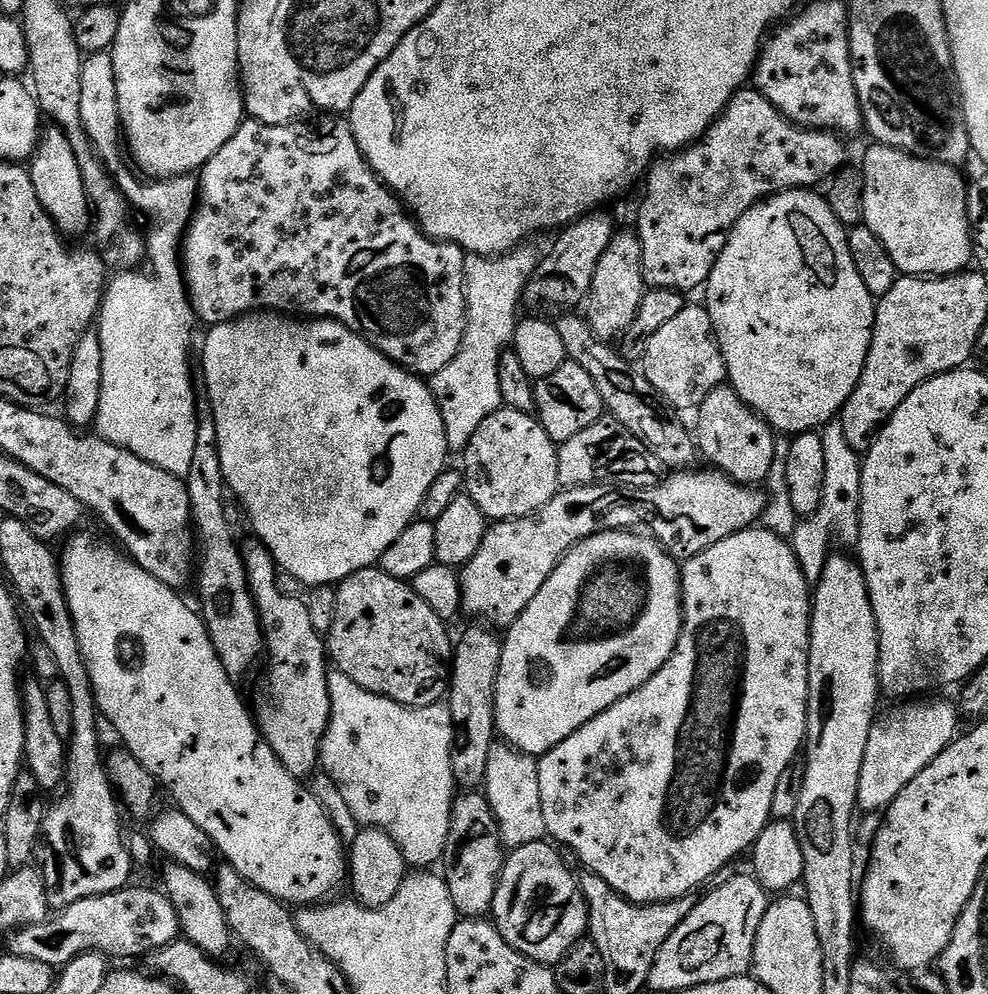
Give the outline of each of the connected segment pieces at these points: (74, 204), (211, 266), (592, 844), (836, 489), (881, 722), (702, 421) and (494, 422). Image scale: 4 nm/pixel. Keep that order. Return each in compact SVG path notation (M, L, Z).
M55 126L43 129L28 173L34 182L34 194L38 194L38 202L42 202L48 217L56 224L56 229L68 238L80 236L83 232L85 235L94 217L88 202L86 186L82 182L82 170L78 170L78 158L74 158L74 146L70 146L70 138L66 138L62 129Z
M251 118L245 119L244 123L238 126L234 138L230 138L230 142L226 142L226 146L222 146L222 150L218 150L218 154L214 154L214 158L210 158L210 162L206 162L204 167L200 169L198 173L196 211L192 213L192 222L189 224L182 241L182 271L184 274L184 283L188 291L188 298L192 301L192 311L195 319L197 321L205 320L205 325L211 326L213 324L221 324L227 320L235 320L237 316L251 314L257 310L275 310L281 314L299 314L304 318L337 320L338 322L342 322L350 330L357 332L365 340L369 340L378 351L386 354L386 358L390 358L394 363L401 364L409 372L414 372L421 378L430 378L434 374L438 374L438 370L442 370L442 366L446 366L450 362L450 358L454 358L454 354L458 354L458 350L462 346L462 338L466 330L466 294L464 293L464 257L466 253L457 244L451 244L445 240L433 240L432 237L420 229L420 225L416 223L415 219L406 211L404 205L401 204L400 197L377 176L374 169L364 159L362 150L352 133L351 123L347 119L328 118L325 120L328 120L325 124L304 124L305 122L263 124Z
M753 526L743 528L738 534L730 534L730 538L726 538L722 542L714 542L714 546L710 546L698 553L697 556L683 561L680 569L680 598L684 602L684 621L682 622L680 637L674 646L674 654L670 654L670 658L662 666L662 670L658 670L658 674L654 674L654 678L650 678L650 682L646 682L638 690L634 690L626 698L622 698L617 704L610 706L610 710L598 714L598 718L586 722L586 726L582 726L582 730L574 730L574 734L570 734L570 738L566 738L566 742L558 742L558 746L554 746L546 755L539 757L537 766L539 793L541 794L542 815L545 819L547 835L557 845L565 844L566 847L573 848L577 858L584 863L583 867L587 871L598 874L602 878L602 882L606 882L619 896L625 896L630 902L635 904L664 904L667 900L695 893L697 891L695 888L699 884L704 884L707 880L711 881L718 874L718 870L729 867L735 856L742 855L744 851L747 853L762 834L764 828L767 827L769 821L772 820L772 803L774 802L774 790L778 786L778 778L782 778L786 766L793 764L801 755L808 734L808 647L810 646L808 633L812 630L812 605L810 603L810 580L808 584L799 559L801 560L801 557L798 555L797 549L785 537L774 534L769 528Z
M837 418L825 424L820 432L826 457L826 482L822 486L822 502L813 516L801 519L796 533L790 540L805 557L817 552L820 558L827 557L832 539L855 545L860 539L860 495L862 494L862 456L850 446L848 429L843 419Z
M912 698L897 703L889 712L881 711L872 722L870 738L866 738L866 754L862 758L862 774L858 774L857 809L861 813L883 813L889 804L902 794L902 790L942 750L946 750L958 735L961 713L957 705L948 700Z
M721 386L706 394L695 416L694 439L699 455L703 459L705 456L715 471L749 486L760 486L767 481L770 466L774 466L777 433L753 408L746 406L742 398L738 398L731 386Z
M506 407L499 408L462 449L464 488L478 510L489 521L517 520L534 516L560 488L558 448L535 415Z

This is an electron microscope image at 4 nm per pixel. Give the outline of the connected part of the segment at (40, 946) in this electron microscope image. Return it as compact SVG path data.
M125 886L110 894L98 894L90 898L82 898L70 906L59 909L51 918L43 920L41 924L31 924L9 935L7 951L13 956L22 958L35 958L38 962L46 962L57 970L78 958L83 952L102 952L109 958L115 956L141 956L147 957L157 948L165 948L181 939L179 916L175 906L165 896L163 891L155 892L152 888L132 888Z

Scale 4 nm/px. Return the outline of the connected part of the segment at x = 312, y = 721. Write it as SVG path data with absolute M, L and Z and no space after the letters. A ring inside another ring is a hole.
M255 546L249 552L243 553L244 566L248 571L248 583L252 589L252 599L256 601L256 609L260 611L260 628L264 631L266 641L266 660L268 656L268 685L260 696L256 708L254 704L254 719L260 735L274 750L278 762L286 766L291 776L308 778L317 771L320 763L320 747L330 722L330 690L328 689L328 673L330 671L330 657L326 651L326 640L316 629L312 621L312 612L296 596L287 596L276 585L278 569L276 561L268 549Z

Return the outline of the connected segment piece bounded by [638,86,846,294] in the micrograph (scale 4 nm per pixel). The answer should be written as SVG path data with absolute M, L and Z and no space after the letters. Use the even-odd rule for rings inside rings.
M745 86L730 98L724 113L706 134L687 148L657 159L646 173L652 196L640 208L638 235L644 259L644 283L649 289L672 288L688 294L691 288L707 285L716 253L726 246L730 230L746 210L777 192L792 188L815 189L845 167L844 144L837 133L809 130L793 124L755 87Z

